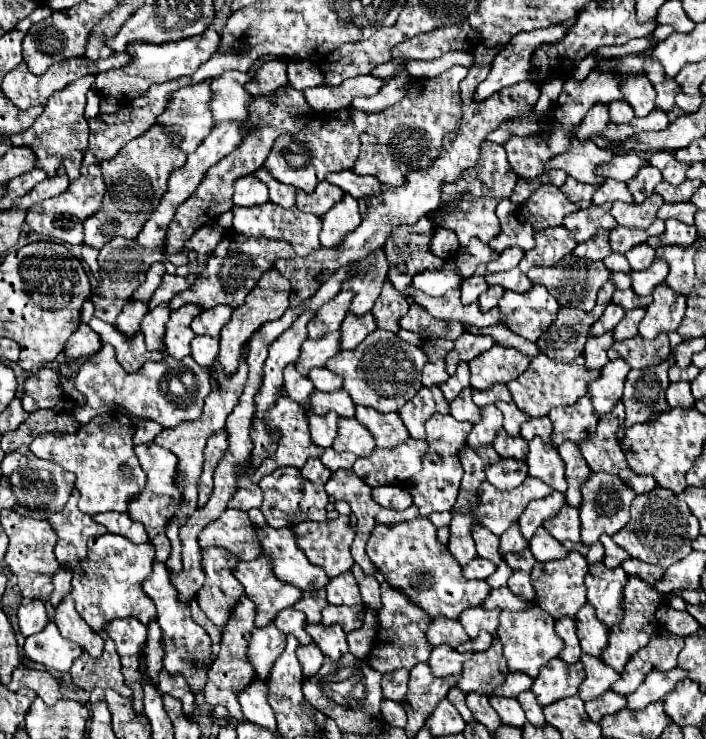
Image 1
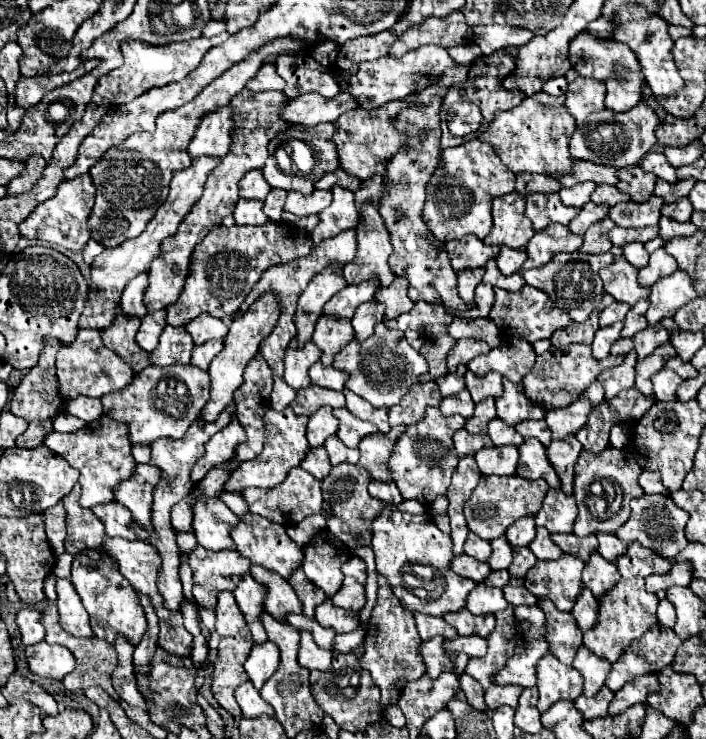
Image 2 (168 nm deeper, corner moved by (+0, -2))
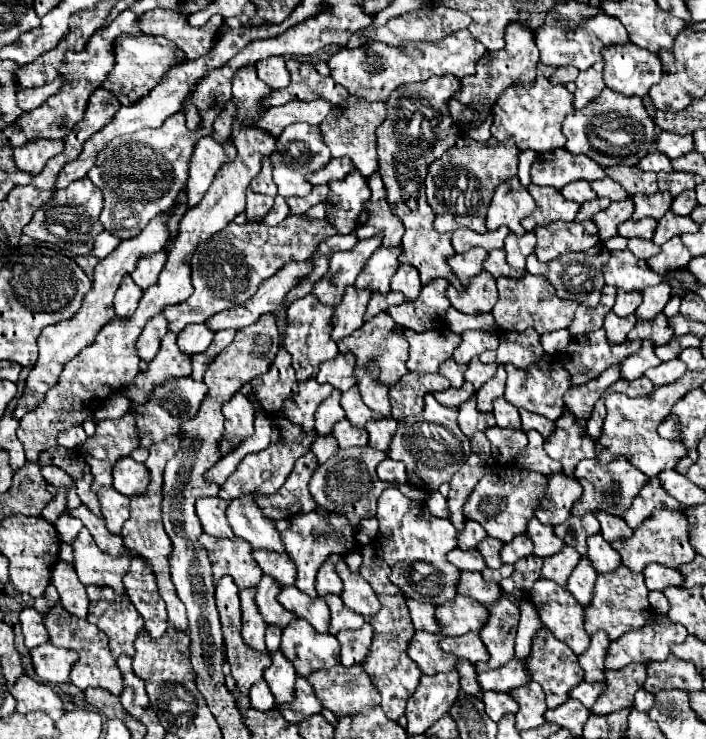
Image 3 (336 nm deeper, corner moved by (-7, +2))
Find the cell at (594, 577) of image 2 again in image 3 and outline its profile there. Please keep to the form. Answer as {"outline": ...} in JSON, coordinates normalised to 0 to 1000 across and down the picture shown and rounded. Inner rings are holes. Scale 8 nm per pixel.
{"outline":[[[851,723],[834,725],[831,739],[834,739],[831,752],[837,755],[840,769],[846,774],[868,774],[880,763],[880,752],[874,752],[874,747],[865,742],[863,733],[857,733]]]}

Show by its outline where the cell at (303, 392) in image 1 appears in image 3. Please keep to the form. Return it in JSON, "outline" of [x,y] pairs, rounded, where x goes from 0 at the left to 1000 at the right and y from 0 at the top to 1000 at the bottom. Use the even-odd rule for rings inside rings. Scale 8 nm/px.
{"outline":[[[438,398],[432,403],[418,406],[409,414],[409,438],[404,444],[401,455],[401,471],[412,479],[412,493],[421,503],[421,514],[432,517],[449,506],[449,498],[455,490],[469,487],[477,482],[477,465],[469,457],[469,433],[472,433],[472,417],[455,411],[449,401]]]}

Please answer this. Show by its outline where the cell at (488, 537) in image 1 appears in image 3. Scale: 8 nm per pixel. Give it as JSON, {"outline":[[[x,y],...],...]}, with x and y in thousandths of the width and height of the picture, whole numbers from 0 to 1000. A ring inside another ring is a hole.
{"outline":[[[659,704],[659,714],[650,720],[647,739],[650,739],[653,744],[673,742],[687,725],[690,725],[690,720],[681,714],[681,709],[676,709],[676,706],[670,706],[670,704]]]}

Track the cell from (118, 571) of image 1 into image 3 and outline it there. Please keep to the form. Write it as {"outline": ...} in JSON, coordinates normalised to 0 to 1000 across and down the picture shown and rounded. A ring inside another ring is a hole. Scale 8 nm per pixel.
{"outline":[[[123,796],[126,831],[123,839],[154,861],[157,885],[169,890],[171,885],[188,888],[188,869],[194,855],[203,850],[200,831],[188,823],[183,809],[166,806],[157,796]]]}

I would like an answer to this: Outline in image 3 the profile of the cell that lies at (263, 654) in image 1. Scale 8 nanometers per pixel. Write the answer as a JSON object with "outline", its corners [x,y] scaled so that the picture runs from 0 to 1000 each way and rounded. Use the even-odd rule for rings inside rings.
{"outline":[[[387,882],[384,885],[387,899],[375,907],[375,920],[392,947],[392,953],[409,953],[409,947],[415,945],[418,936],[418,904],[415,899],[409,899],[409,893],[398,885],[398,882]]]}

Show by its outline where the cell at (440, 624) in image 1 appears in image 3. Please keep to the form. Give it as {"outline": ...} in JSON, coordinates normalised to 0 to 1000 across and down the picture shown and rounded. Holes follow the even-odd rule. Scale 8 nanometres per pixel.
{"outline":[[[574,809],[574,812],[576,812],[576,820],[579,820],[579,831],[582,831],[585,847],[591,853],[608,850],[602,855],[616,855],[616,858],[625,853],[625,847],[616,839],[616,820],[613,817],[596,817],[596,815],[579,812],[579,809]]]}

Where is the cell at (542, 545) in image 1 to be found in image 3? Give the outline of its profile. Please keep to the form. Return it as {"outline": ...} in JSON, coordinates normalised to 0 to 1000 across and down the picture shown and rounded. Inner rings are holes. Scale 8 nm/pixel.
{"outline":[[[761,701],[749,704],[746,725],[755,731],[755,739],[758,739],[755,752],[763,752],[763,755],[775,755],[800,739],[800,736],[795,736],[795,728],[789,728],[783,723],[783,712],[766,709]]]}

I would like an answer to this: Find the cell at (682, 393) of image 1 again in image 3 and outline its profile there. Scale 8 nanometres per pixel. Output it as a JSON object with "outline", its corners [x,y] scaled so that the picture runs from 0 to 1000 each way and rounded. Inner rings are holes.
{"outline":[[[956,484],[956,487],[939,490],[939,493],[931,495],[931,498],[919,498],[919,501],[914,503],[914,509],[916,509],[919,514],[925,514],[928,522],[936,522],[936,520],[950,520],[950,517],[956,517],[956,514],[959,514],[965,506],[970,506],[970,503],[973,503],[970,493],[967,493],[962,484]]]}

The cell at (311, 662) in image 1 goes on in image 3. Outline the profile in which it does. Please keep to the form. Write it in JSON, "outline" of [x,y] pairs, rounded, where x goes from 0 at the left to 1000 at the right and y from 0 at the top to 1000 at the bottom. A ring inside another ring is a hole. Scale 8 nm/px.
{"outline":[[[415,839],[398,863],[398,882],[415,896],[424,915],[438,915],[455,904],[480,899],[480,871],[475,861],[452,858],[432,839]]]}

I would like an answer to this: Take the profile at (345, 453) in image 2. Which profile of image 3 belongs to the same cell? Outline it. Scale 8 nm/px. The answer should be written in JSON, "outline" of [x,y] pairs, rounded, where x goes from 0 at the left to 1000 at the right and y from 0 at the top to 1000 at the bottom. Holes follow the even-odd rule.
{"outline":[[[492,566],[480,568],[477,576],[472,576],[472,590],[477,593],[483,606],[494,606],[494,604],[520,604],[520,590],[514,579],[500,576]]]}

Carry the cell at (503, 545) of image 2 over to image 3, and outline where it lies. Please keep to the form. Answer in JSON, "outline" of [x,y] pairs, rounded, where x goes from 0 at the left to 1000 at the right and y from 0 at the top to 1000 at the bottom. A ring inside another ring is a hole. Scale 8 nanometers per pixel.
{"outline":[[[693,725],[687,731],[681,731],[681,736],[676,736],[676,744],[681,747],[681,752],[684,752],[684,758],[693,769],[707,769],[710,766],[710,755],[707,755],[710,739],[712,739],[712,733],[707,733],[701,728],[693,728]]]}

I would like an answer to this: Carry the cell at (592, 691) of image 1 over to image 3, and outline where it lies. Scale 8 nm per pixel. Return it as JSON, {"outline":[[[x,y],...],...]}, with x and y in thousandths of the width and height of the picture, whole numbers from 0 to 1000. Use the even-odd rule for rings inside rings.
{"outline":[[[843,855],[837,861],[837,874],[831,877],[831,882],[826,882],[820,888],[820,901],[829,909],[829,920],[834,923],[854,923],[854,893],[860,885],[860,874],[863,874],[863,863],[857,861],[857,855]]]}

